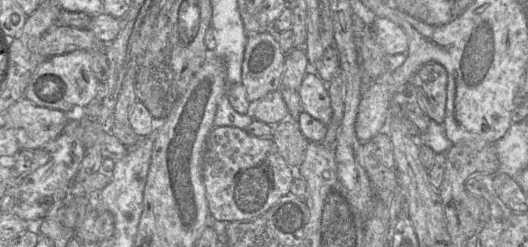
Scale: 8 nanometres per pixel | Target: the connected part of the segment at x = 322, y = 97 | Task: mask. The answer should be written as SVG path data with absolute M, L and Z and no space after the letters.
M308 70L299 93L302 109L327 125L332 117L332 108L326 82L321 80L314 70Z

